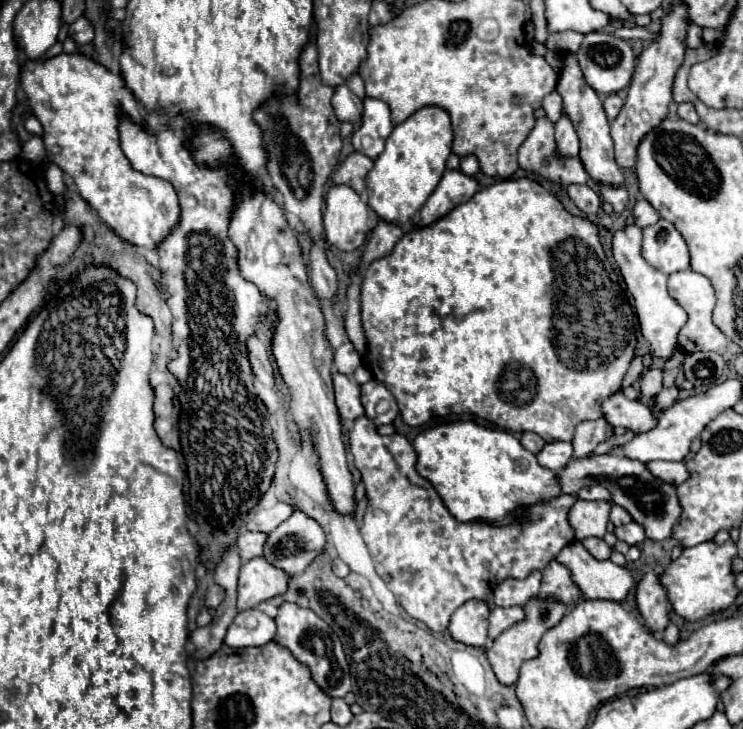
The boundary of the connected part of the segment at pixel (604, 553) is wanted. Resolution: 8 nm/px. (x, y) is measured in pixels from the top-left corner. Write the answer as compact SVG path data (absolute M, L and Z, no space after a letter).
M591 537L591 539L583 539L581 543L583 543L583 547L585 547L595 559L599 559L599 561L609 559L609 555L611 555L611 547L609 547L603 539Z

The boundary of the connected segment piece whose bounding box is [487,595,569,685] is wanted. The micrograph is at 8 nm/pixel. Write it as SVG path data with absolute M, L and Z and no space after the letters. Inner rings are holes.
M539 595L531 597L525 605L523 605L523 611L525 611L525 619L515 623L513 627L509 627L507 631L503 631L503 635L499 635L495 641L493 641L493 647L487 651L489 655L489 663L497 675L497 679L505 685L513 685L517 681L517 675L519 675L519 665L527 659L533 659L539 651L537 651L537 643L541 639L541 635L551 629L555 623L561 621L561 617L569 611L569 605L561 603L559 599L541 599Z

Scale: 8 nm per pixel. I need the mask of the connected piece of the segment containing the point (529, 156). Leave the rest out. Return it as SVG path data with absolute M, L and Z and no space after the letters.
M547 117L537 119L529 137L521 143L519 165L549 181L559 181L565 185L589 181L589 175L581 161L579 161L579 167L561 165L561 159L555 147L555 139L553 139L553 123Z

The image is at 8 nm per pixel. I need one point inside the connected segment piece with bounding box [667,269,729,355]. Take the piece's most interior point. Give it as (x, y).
(693, 291)

